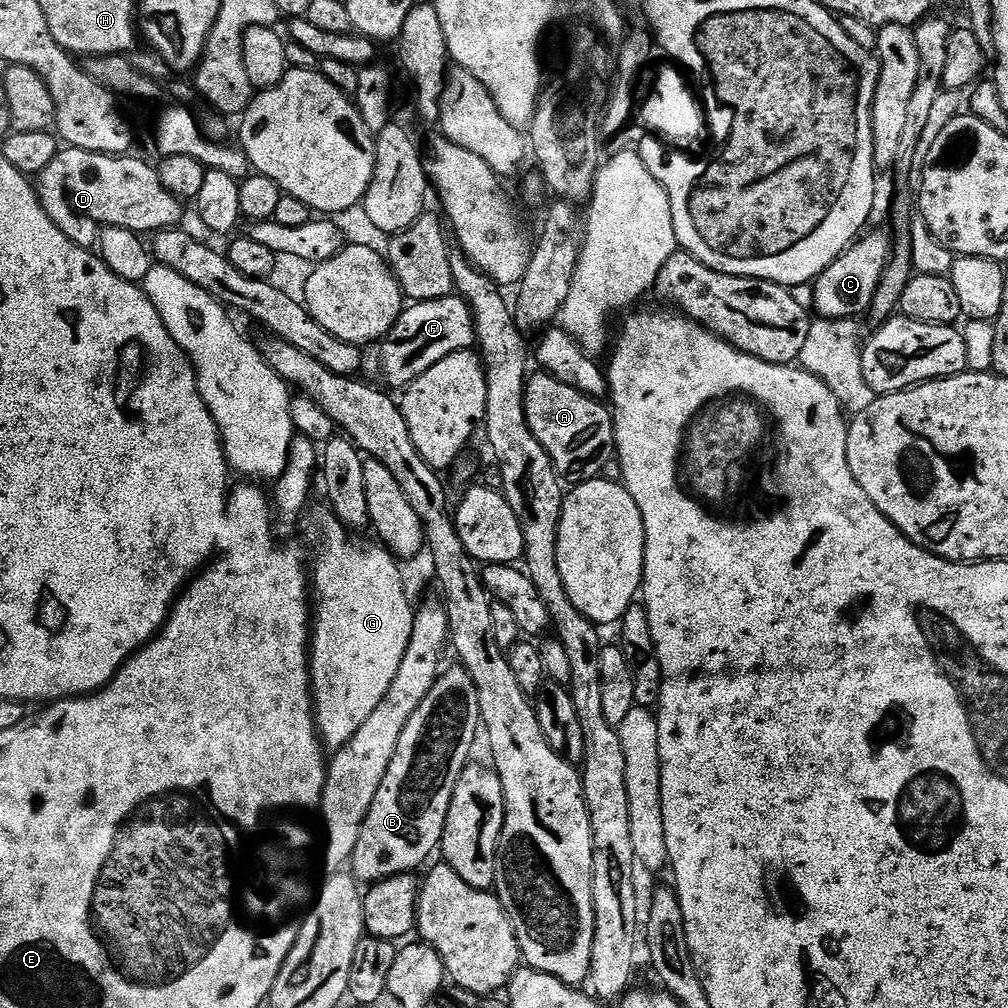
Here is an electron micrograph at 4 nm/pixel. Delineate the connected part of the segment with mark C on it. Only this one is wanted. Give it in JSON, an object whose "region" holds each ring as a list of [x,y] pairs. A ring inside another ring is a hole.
{"region":[[[887,230],[869,231],[857,239],[830,267],[816,277],[814,287],[813,311],[821,319],[846,320],[867,313],[871,307],[878,282],[881,281],[884,269],[891,260],[894,240]]]}

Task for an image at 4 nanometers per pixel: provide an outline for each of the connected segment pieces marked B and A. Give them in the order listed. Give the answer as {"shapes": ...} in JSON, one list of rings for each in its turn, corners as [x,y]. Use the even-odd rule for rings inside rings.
{"shapes":[[[[462,666],[455,667],[449,672],[448,669],[441,671],[430,694],[426,694],[426,699],[422,701],[422,706],[414,710],[414,718],[406,722],[402,738],[398,738],[398,750],[390,762],[390,770],[386,770],[386,778],[382,778],[378,794],[374,794],[374,806],[370,806],[370,814],[366,814],[362,834],[358,834],[358,846],[354,846],[350,868],[357,881],[379,882],[388,880],[391,876],[415,873],[415,868],[432,851],[440,848],[446,814],[450,810],[450,798],[454,798],[454,786],[458,786],[462,770],[470,763],[468,755],[476,744],[476,732],[478,736],[482,728],[478,690],[468,671]]],[[[547,374],[533,375],[524,385],[524,409],[526,410],[526,422],[538,438],[538,442],[550,454],[552,464],[561,477],[569,476],[572,482],[595,480],[604,471],[606,465],[613,463],[616,456],[616,425],[612,419],[611,411],[604,408],[595,396],[587,396],[574,386],[566,386],[566,382],[558,382]]]]}

